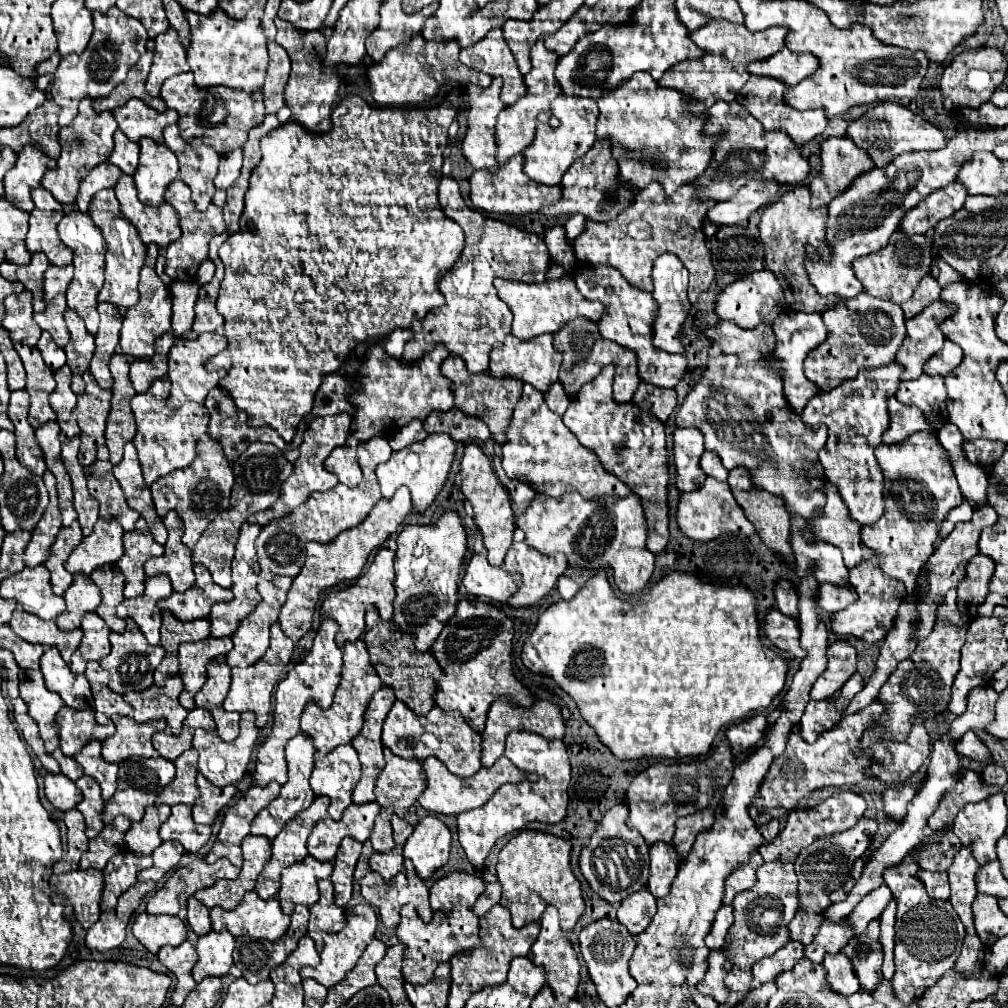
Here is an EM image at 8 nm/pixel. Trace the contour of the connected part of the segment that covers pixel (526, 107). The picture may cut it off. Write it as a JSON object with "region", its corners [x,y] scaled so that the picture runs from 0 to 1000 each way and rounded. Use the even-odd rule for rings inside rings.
{"region":[[[545,85],[539,93],[523,93],[515,101],[503,105],[493,117],[493,159],[503,161],[509,153],[519,151],[531,139],[533,113],[547,109],[547,99],[555,93],[555,85]]]}

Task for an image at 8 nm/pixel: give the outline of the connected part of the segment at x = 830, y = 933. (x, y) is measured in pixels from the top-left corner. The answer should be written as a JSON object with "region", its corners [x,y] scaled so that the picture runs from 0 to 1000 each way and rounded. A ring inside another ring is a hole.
{"region":[[[836,911],[834,915],[818,913],[814,923],[813,923],[813,927],[809,929],[809,933],[803,938],[799,938],[799,950],[803,950],[805,954],[813,956],[820,944],[822,946],[834,944],[834,940],[846,929],[848,929],[848,923],[844,923],[842,911]]]}

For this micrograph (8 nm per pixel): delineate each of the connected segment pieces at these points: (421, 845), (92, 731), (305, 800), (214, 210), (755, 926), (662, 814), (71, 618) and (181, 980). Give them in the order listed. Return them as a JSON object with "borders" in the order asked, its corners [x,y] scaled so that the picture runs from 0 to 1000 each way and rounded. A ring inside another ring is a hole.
{"borders":[[[[422,810],[402,835],[400,849],[406,851],[416,871],[426,871],[445,853],[447,825],[434,810]]],[[[63,700],[55,716],[59,720],[59,736],[61,746],[66,750],[74,750],[88,734],[104,734],[114,726],[114,720],[100,720],[94,716],[92,704],[74,704]]],[[[297,726],[293,732],[287,734],[283,746],[285,746],[287,774],[281,778],[277,790],[275,790],[267,800],[263,800],[263,802],[251,812],[251,815],[249,815],[249,827],[259,827],[259,829],[265,829],[265,831],[269,831],[269,833],[279,825],[279,821],[281,821],[293,808],[297,808],[299,804],[303,804],[303,802],[311,796],[311,792],[313,792],[309,780],[307,780],[307,770],[309,770],[309,764],[311,764],[311,750],[313,750],[313,740],[311,740],[309,732],[307,732],[303,726]]],[[[178,198],[172,200],[172,204],[182,204],[176,208],[178,212],[178,222],[180,222],[180,236],[170,240],[166,244],[166,260],[164,260],[164,272],[170,276],[170,278],[180,278],[180,280],[191,280],[193,274],[195,274],[195,266],[197,262],[205,256],[205,242],[207,238],[217,232],[219,228],[223,228],[223,220],[221,220],[221,212],[219,212],[219,206],[215,206],[213,202],[209,202],[203,210],[195,210],[193,206],[184,206],[184,200]]],[[[757,855],[751,861],[751,877],[731,887],[727,893],[729,903],[729,915],[721,927],[721,935],[717,938],[717,944],[721,946],[721,952],[725,952],[725,962],[719,968],[719,974],[723,982],[735,982],[743,984],[747,980],[745,970],[745,958],[759,948],[769,946],[775,938],[783,935],[783,921],[781,917],[787,913],[789,905],[793,901],[791,891],[791,869],[787,863],[787,857],[775,857],[775,855]]],[[[715,734],[707,748],[697,754],[670,756],[670,758],[648,758],[630,770],[622,784],[624,813],[622,819],[630,821],[640,835],[646,839],[654,833],[666,835],[670,827],[670,813],[682,808],[689,808],[699,802],[711,802],[719,780],[727,768],[727,748],[721,734]]],[[[76,567],[72,571],[72,579],[63,589],[66,597],[66,605],[57,611],[57,621],[61,625],[72,625],[78,623],[80,611],[88,605],[94,605],[98,601],[98,583],[90,577],[90,573],[82,567]]],[[[182,935],[180,938],[162,938],[156,946],[162,958],[166,958],[168,964],[174,966],[174,982],[170,986],[170,994],[174,998],[180,998],[186,986],[193,980],[193,972],[189,968],[189,960],[195,954],[193,938],[189,935]]]]}

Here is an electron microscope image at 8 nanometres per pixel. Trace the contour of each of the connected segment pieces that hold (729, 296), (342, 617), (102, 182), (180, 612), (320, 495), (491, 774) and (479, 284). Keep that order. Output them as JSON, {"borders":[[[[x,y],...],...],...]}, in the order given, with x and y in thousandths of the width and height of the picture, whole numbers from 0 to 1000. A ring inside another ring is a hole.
{"borders":[[[[753,268],[747,270],[739,276],[729,278],[727,282],[723,282],[711,296],[709,302],[709,310],[715,317],[723,317],[729,319],[735,325],[749,325],[753,321],[767,321],[767,317],[779,310],[779,298],[777,298],[777,286],[773,282],[773,278],[769,276],[769,272],[765,272],[765,268]]],[[[376,544],[366,565],[354,573],[354,577],[338,583],[338,585],[332,585],[332,587],[326,587],[322,589],[320,593],[320,609],[324,609],[326,613],[330,613],[334,619],[336,619],[336,627],[334,627],[334,635],[340,637],[340,635],[348,635],[352,637],[354,633],[358,633],[360,629],[360,623],[362,623],[362,603],[366,599],[372,599],[376,603],[376,609],[378,613],[386,615],[390,613],[390,595],[394,591],[392,587],[392,565],[390,565],[390,554],[392,554],[392,548],[386,546],[386,544]]],[[[100,161],[100,163],[96,163],[96,165],[82,177],[82,181],[80,181],[80,185],[78,185],[76,206],[78,206],[80,210],[86,210],[86,204],[88,204],[88,200],[90,200],[92,192],[98,190],[98,188],[102,188],[102,187],[112,187],[120,173],[122,173],[122,171],[120,171],[116,165],[112,165],[110,161]]],[[[193,562],[193,579],[182,587],[172,587],[166,593],[158,595],[160,605],[170,605],[178,615],[193,615],[193,613],[205,613],[209,607],[209,601],[213,597],[227,597],[231,593],[231,587],[225,583],[219,583],[211,577],[207,565],[203,562]]],[[[378,433],[356,438],[354,456],[356,456],[358,466],[360,466],[358,482],[344,484],[342,480],[334,480],[334,484],[330,484],[326,488],[313,488],[313,490],[307,492],[307,496],[299,504],[291,506],[289,510],[285,510],[281,514],[269,516],[265,522],[261,522],[261,526],[259,526],[259,530],[253,538],[255,554],[257,554],[257,562],[259,562],[259,573],[267,575],[267,573],[277,571],[277,569],[295,571],[301,558],[303,558],[303,540],[307,536],[326,538],[336,528],[340,528],[344,524],[350,524],[356,518],[360,518],[360,514],[368,508],[372,498],[378,496],[376,478],[372,474],[372,464],[378,458],[384,458],[388,448],[390,446],[388,446],[384,435],[378,435]],[[289,532],[295,532],[295,534],[289,534]]],[[[497,750],[487,762],[477,762],[473,768],[465,770],[465,772],[457,772],[457,770],[451,770],[447,768],[439,756],[436,756],[434,752],[424,752],[420,754],[420,764],[424,768],[424,782],[420,784],[420,788],[416,790],[416,798],[428,806],[438,806],[438,808],[457,808],[461,804],[469,804],[469,802],[475,802],[479,800],[487,790],[489,786],[499,780],[501,776],[515,776],[515,772],[519,772],[517,764],[509,760],[509,756],[501,750]]],[[[439,175],[436,181],[436,204],[461,228],[461,244],[451,264],[436,276],[441,304],[426,308],[416,319],[418,327],[408,327],[410,335],[402,341],[400,355],[416,355],[416,351],[428,347],[432,339],[441,339],[447,351],[457,353],[463,359],[465,369],[477,369],[485,363],[487,345],[495,343],[507,329],[507,308],[493,294],[489,278],[507,276],[517,280],[537,280],[543,276],[547,254],[539,236],[531,230],[483,216],[479,210],[465,206],[449,175]]]]}

